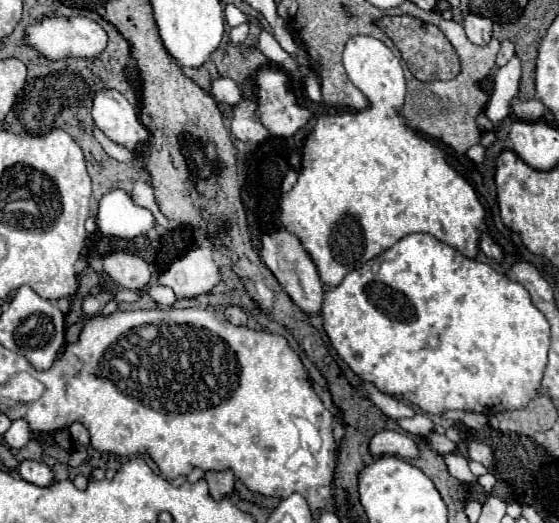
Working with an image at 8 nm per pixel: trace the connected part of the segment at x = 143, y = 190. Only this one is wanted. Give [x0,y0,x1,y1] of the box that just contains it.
[131,181,169,229]

